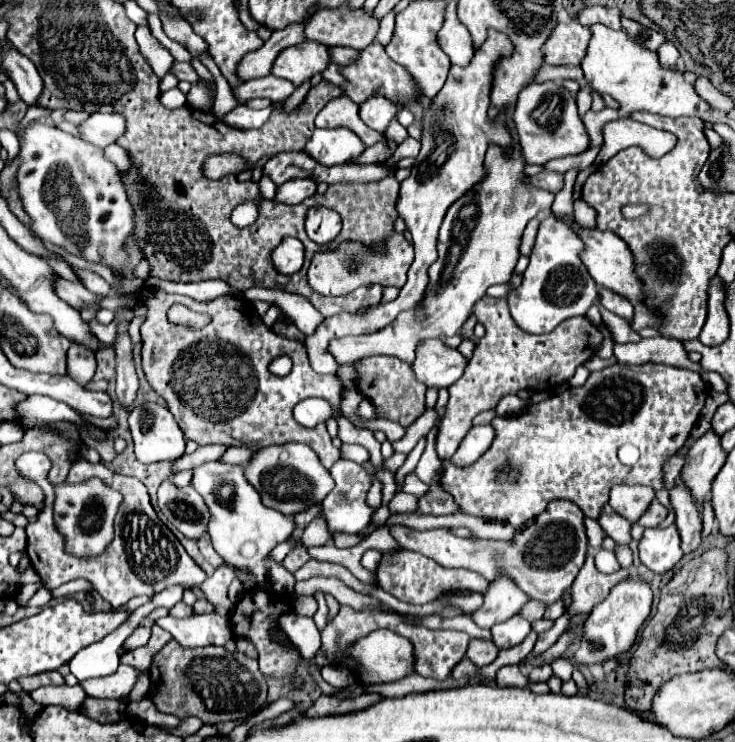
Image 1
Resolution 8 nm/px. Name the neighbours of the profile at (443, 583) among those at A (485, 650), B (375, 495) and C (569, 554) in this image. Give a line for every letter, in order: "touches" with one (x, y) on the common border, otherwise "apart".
A: apart
B: apart
C: touches (447, 567)

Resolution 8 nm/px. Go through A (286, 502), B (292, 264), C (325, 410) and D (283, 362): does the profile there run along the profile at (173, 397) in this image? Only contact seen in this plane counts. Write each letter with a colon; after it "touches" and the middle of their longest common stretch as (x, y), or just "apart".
A: touches (301, 443)
B: apart
C: touches (304, 399)
D: touches (276, 357)

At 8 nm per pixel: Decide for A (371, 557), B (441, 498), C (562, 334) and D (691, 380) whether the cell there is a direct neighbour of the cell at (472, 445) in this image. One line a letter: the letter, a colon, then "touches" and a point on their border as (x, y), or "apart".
A: apart
B: apart
C: touches (460, 442)
D: touches (486, 449)

